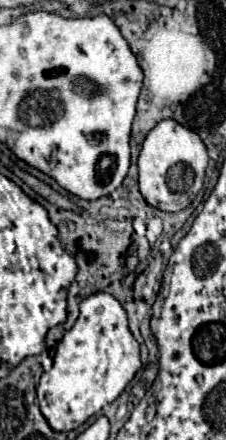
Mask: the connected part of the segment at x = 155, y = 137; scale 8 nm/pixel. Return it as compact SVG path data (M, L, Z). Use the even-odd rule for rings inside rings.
M162 120L150 130L138 156L140 192L150 206L162 212L184 210L198 196L204 184L206 166L208 166L208 152L200 136L174 120Z

